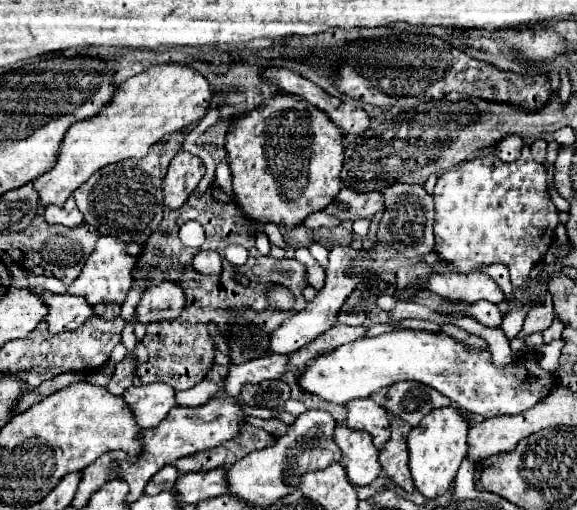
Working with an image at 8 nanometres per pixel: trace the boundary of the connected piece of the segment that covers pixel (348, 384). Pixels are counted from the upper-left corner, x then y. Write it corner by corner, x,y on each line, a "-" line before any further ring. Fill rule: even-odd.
410,328
342,344
326,354
320,354
298,378
306,392
334,404
366,398
400,380
428,384
448,396
458,408
482,418
520,414
546,398
550,390
558,386
558,378
552,372
546,372
536,356
520,356
512,364
494,366
486,348
466,346
446,332

